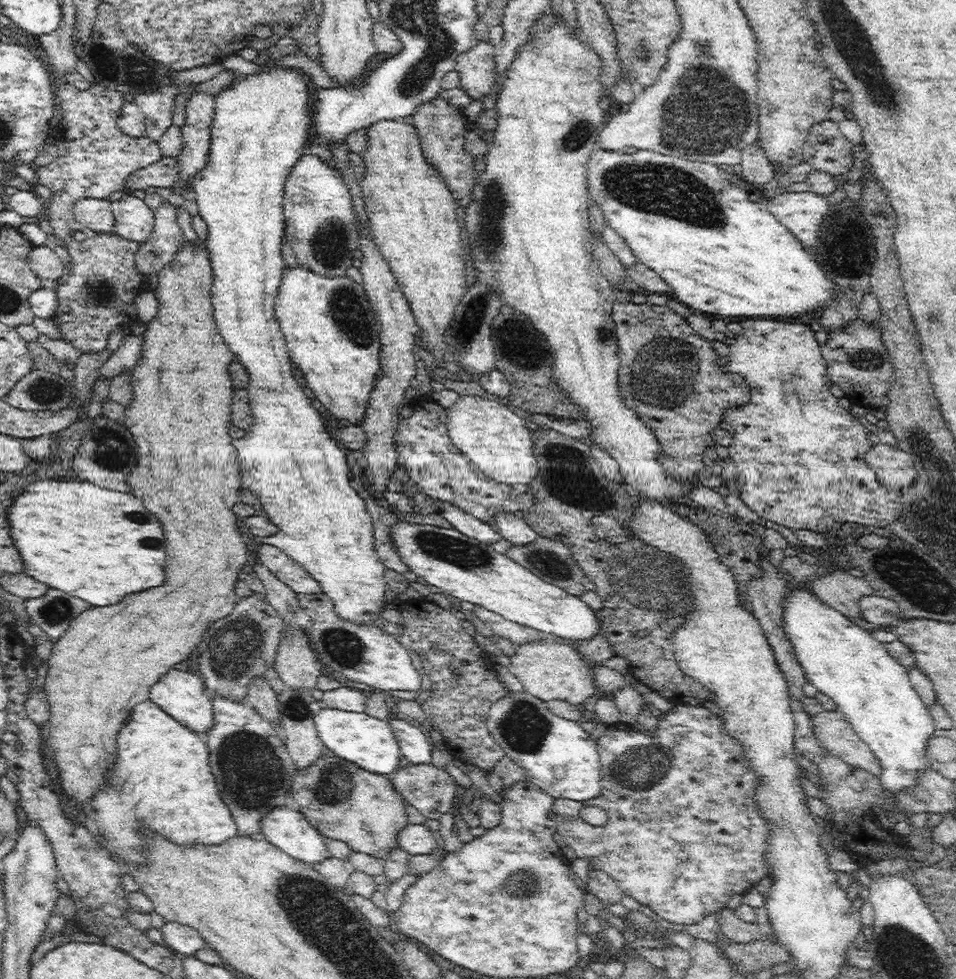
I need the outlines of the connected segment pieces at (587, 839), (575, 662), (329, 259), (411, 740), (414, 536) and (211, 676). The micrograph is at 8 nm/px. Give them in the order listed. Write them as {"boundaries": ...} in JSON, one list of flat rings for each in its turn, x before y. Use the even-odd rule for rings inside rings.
{"boundaries":[[[688,704,674,705,673,708,662,714,662,719,658,722,658,730,653,734,642,732,624,722,612,723,607,725,604,734,597,740,598,752,602,763,601,785,602,790,593,802,584,801,578,803,564,797,555,799,553,811,557,816,557,832,562,835,564,842,574,850,577,858,594,860,590,868,601,871,610,876,620,888,624,895,632,897,641,905,648,906,659,918,664,918,668,922,676,924,696,924,708,914,720,912,726,907,726,902,734,894,742,895,747,888,752,888,765,878,770,878,773,871,773,864,768,857,769,836,776,829,773,828,772,821,761,812,759,798,754,796,756,786,758,786,758,775,750,769,742,743,736,737,728,733,728,729,722,725,720,717,700,705,691,707],[594,803,603,808,608,813,608,822,604,826,592,826,582,820,580,810,582,806]],[[548,638,524,642,516,648,514,656,510,656,510,661,510,673,522,683,523,690,546,703,558,699,583,707,585,699,598,695,597,684,590,675,587,660,572,644,558,643]],[[304,153,286,177,282,199,285,235,299,265,328,279,346,276,346,270,352,268,352,252,359,248,351,195,341,179,341,170,331,166,332,161,326,163,316,155]],[[391,715,389,722,397,735,401,754,411,764,430,764,432,762,432,746,426,731,417,723,410,723]],[[401,518,398,524,391,526,391,541,394,543,399,559,410,571,426,580,430,587,438,587,454,598,487,608,502,615,506,620,535,628,543,633,556,634,562,638,588,640,600,631,596,610,588,607,588,604,577,596,568,594,559,586,542,580,527,568,514,562,506,554,498,553,492,549,491,545,465,536,454,528,446,530,446,528,438,528,438,526,430,526,430,524,410,524]],[[253,592,242,597,228,616,206,629,196,647,200,654,201,680,208,694,242,703,249,694,249,684,256,678,264,678,268,669,275,667,275,656,284,631,284,619,263,593]]]}

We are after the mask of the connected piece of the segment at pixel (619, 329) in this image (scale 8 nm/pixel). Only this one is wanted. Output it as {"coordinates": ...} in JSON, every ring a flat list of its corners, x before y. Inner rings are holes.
{"coordinates":[[631,301,624,303,615,302,611,317,615,322,615,335,618,339,618,389,619,395,622,396,623,404,626,406,626,409,633,411,638,416,638,419,654,433,655,439,658,439,658,463,662,465,663,472,666,473,667,478,681,480,681,482,696,478,696,474,702,468,705,468,703,457,706,454,706,448,715,446,713,433,721,428,725,412,729,411,730,408,740,408,749,404,751,389,747,384,747,380,741,374,732,374,732,372,726,371,722,357,714,351,714,344,710,340,698,336,698,333,690,328,690,323,681,314,672,311,667,305,659,306,648,302,635,304]]}

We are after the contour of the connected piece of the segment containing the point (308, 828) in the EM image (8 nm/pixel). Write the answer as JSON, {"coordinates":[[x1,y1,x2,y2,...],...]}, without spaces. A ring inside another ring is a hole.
{"coordinates":[[286,805,274,808,265,816,262,820,261,832,268,842,304,863,314,865,332,858,326,845,328,839,313,824,310,824,300,811,290,810]]}

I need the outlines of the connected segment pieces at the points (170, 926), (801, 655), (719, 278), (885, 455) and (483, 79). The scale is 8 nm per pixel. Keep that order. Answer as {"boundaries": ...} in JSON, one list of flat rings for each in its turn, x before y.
{"boundaries":[[[170,921,164,924,160,930,164,937,162,944,174,949,177,956,190,956,198,950,207,947,203,937,190,926,178,921]],[[794,588,786,592,784,631,792,641,794,653,804,670,806,680,836,703,837,709,846,715,856,734,876,755,881,764,879,783,888,797,891,794,898,796,896,792,914,786,918,774,926,768,931,768,926,757,926,742,936,730,936,724,928,705,914,690,908,669,890,656,884,648,884,643,878,642,869,631,850,621,841,612,826,606,814,593,804,589]],[[596,146,587,160,587,188,596,204,604,213,608,225,616,230,618,236,624,238,624,243,632,249,632,253,638,261,657,272,668,285,680,303,686,306,708,312,708,314,720,314,720,316,784,316,784,318,798,318,802,312,814,312,822,310,828,304,828,300,836,300,836,284,830,282,828,274,822,270,822,266,806,252,806,248,800,244,801,240,794,235,786,225,783,225,769,209,769,198,764,197,762,188,746,182,741,175,725,172,712,163,691,161,672,155,658,154,650,150,628,150,618,152,602,150]],[[880,442,876,446,871,446,866,452,865,462,878,475,882,484,894,489,896,486,910,486,913,479,917,478,912,457,896,445]],[[480,41,473,48,458,56,455,70,460,75,460,88,472,100,483,100,496,92,496,52,494,43]]]}

